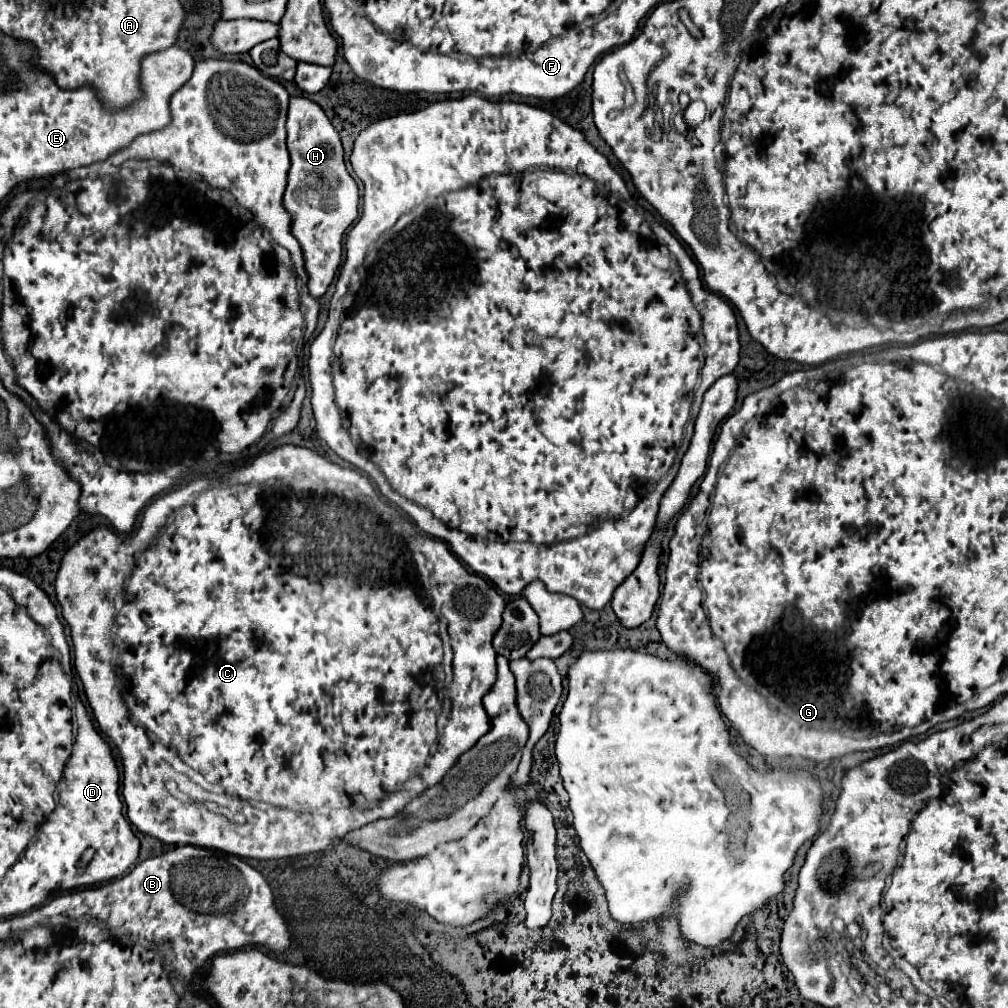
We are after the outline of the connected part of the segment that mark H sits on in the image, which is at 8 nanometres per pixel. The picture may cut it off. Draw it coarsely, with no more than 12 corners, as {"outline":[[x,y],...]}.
{"outline":[[291,97],[285,209],[321,297],[359,215],[323,109]]}

